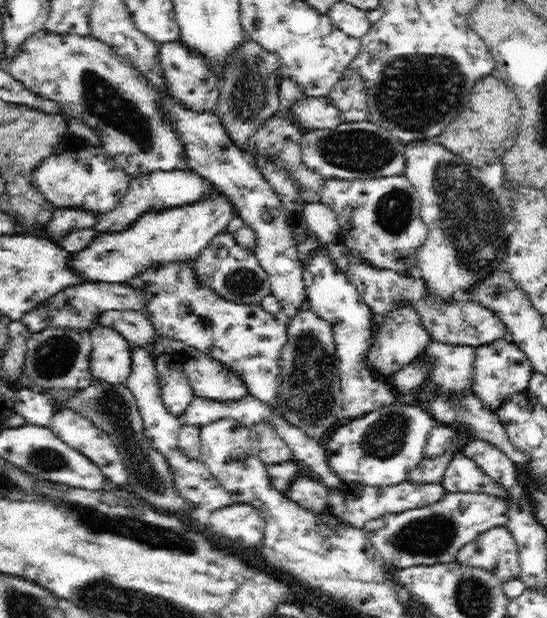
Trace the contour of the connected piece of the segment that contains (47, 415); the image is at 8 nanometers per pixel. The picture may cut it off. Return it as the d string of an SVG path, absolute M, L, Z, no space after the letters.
M29 388L18 390L12 406L26 419L28 425L50 426L56 412L48 394L42 394L39 390Z

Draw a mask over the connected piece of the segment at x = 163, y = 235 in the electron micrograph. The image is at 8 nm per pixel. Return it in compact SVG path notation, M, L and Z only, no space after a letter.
M217 188L213 194L198 203L166 208L160 212L148 210L140 218L132 221L128 228L116 232L98 233L86 249L72 253L70 266L76 275L84 276L92 283L124 283L157 263L192 260L212 242L212 239L226 232L232 220L238 217L238 210Z

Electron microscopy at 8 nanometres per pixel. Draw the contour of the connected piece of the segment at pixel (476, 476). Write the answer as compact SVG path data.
M458 452L448 463L441 485L446 493L482 493L505 498L500 488L471 458Z

